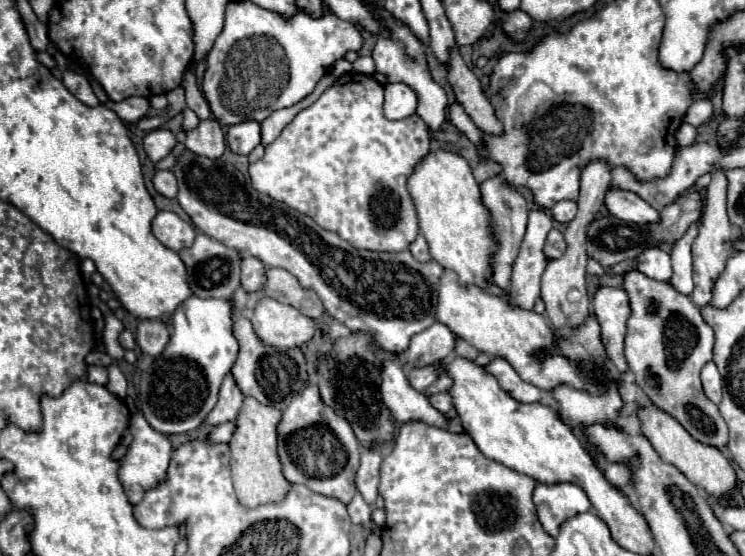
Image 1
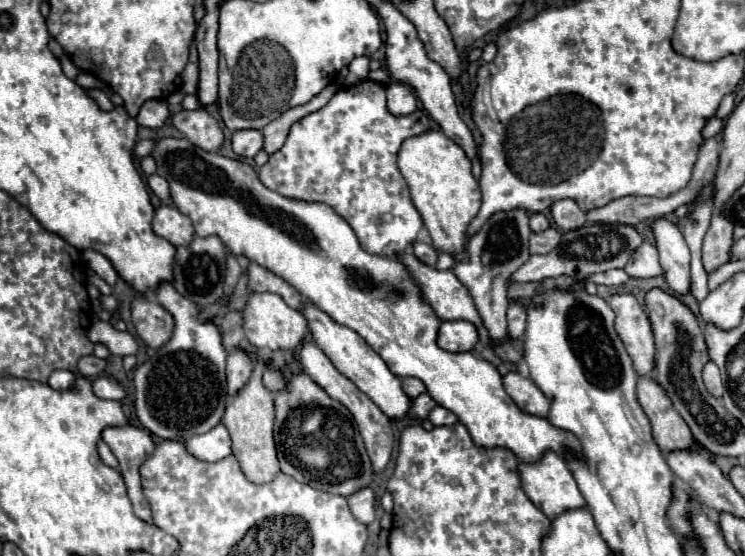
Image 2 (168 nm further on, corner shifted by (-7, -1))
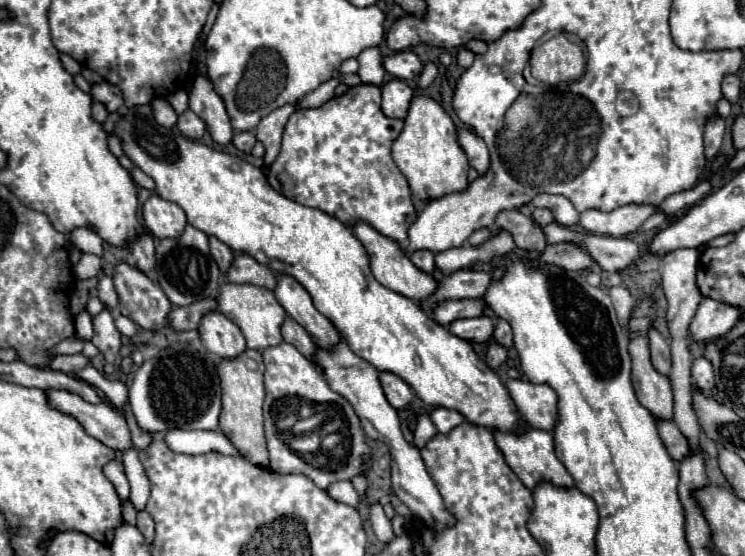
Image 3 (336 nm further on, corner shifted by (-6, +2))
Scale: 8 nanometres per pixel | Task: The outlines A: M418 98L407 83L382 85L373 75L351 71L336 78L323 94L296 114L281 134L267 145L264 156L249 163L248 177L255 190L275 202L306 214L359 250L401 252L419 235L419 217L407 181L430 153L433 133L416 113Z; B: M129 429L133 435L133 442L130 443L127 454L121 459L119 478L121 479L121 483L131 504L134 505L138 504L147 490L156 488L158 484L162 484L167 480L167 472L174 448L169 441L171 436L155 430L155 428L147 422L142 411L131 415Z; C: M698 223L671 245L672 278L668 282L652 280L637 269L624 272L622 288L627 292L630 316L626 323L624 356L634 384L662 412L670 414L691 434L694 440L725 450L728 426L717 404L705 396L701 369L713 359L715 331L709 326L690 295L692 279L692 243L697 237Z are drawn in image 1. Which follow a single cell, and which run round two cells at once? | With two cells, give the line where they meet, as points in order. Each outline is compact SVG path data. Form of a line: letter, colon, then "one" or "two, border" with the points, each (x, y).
A: two, border (384, 85), (382, 109), (383, 114), (388, 119), (399, 120), (415, 114)
B: one
C: two, border (670, 281), (676, 289), (689, 296)

